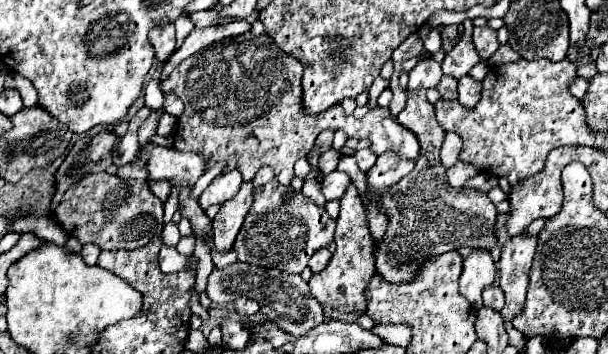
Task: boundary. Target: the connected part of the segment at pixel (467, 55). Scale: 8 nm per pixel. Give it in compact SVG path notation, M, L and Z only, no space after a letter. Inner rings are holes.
M465 19L465 23L463 23L465 29L463 29L463 35L461 35L461 41L457 45L453 45L453 49L441 61L441 67L443 67L445 75L453 75L455 79L459 79L459 77L467 75L473 65L483 61L477 55L477 49L473 47L473 41L471 41L473 27L471 25L473 25L471 19Z

